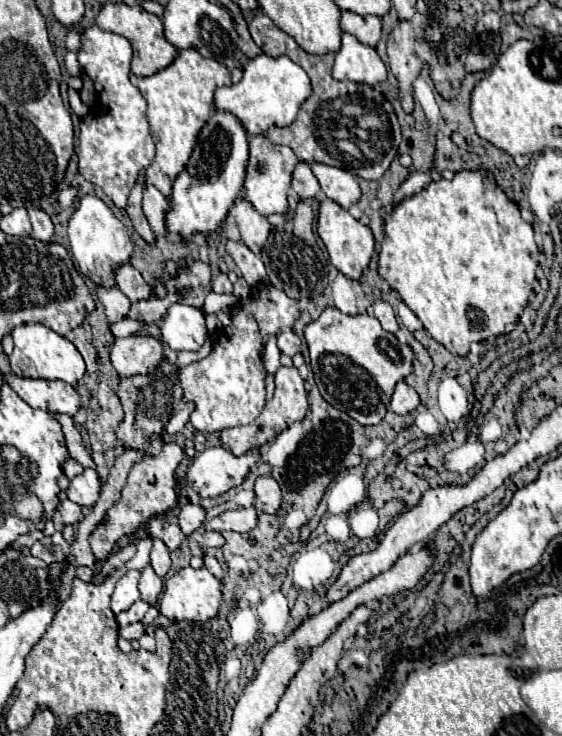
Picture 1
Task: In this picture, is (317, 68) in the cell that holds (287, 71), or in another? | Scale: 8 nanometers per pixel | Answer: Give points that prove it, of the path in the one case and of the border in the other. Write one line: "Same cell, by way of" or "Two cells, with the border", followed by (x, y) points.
Two cells, with the border (262, 53), (272, 58), (287, 56), (298, 66), (301, 66), (306, 71), (306, 74), (309, 74), (311, 94), (300, 106), (299, 110)

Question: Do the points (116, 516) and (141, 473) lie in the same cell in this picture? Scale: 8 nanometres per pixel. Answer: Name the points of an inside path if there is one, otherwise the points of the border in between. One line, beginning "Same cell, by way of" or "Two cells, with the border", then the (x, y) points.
Same cell, by way of (131, 484)

